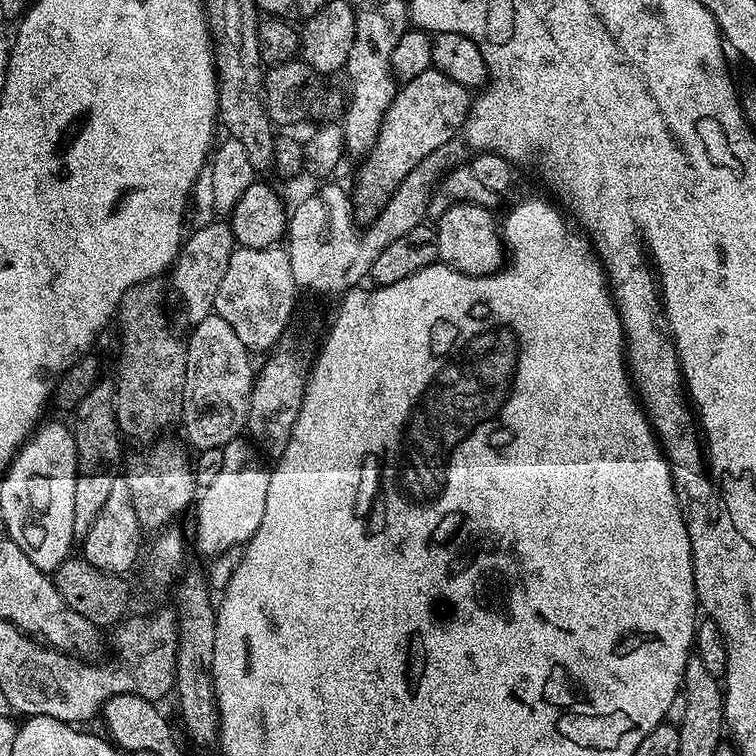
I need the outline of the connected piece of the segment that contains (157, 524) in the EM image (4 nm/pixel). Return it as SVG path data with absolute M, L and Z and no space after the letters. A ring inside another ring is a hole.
M156 442L147 449L148 457L140 460L132 469L127 469L126 479L130 486L130 494L134 498L134 510L138 510L138 522L141 529L163 529L171 525L175 516L193 507L198 496L198 485L193 465L184 457L180 448L171 448L168 444Z

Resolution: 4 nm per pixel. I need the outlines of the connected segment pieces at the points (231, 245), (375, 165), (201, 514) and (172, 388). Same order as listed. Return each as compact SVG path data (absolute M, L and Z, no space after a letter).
M231 223L204 224L196 233L183 241L180 255L170 269L172 288L184 307L184 316L189 325L195 326L202 318L213 315L216 307L218 286L222 286L222 278L226 278L226 268L238 247L236 235L232 233Z
M427 68L418 78L407 81L397 91L392 100L384 122L378 132L374 146L363 157L360 177L356 180L354 204L364 216L375 217L396 195L396 189L418 162L422 162L431 152L439 152L458 133L468 121L470 111L470 92L454 78Z
M245 437L232 439L223 447L222 471L217 481L201 491L197 499L196 546L206 556L220 554L234 546L246 544L258 530L266 510L271 471L265 466L260 450Z
M148 280L145 284L134 286L130 290L126 290L126 294L120 299L118 309L118 321L120 320L120 373L114 376L116 385L116 421L120 427L121 433L125 437L128 436L132 440L137 440L138 443L148 446L157 439L159 432L164 432L172 423L181 419L184 410L184 391L186 390L186 366L188 365L188 349L183 339L179 340L174 333L168 329L168 320L164 317L164 292L159 288L159 283L156 280Z

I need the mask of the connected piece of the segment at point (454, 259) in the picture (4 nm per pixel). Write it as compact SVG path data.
M456 204L438 217L435 225L440 260L467 276L493 276L506 263L506 245L493 209L477 204Z

